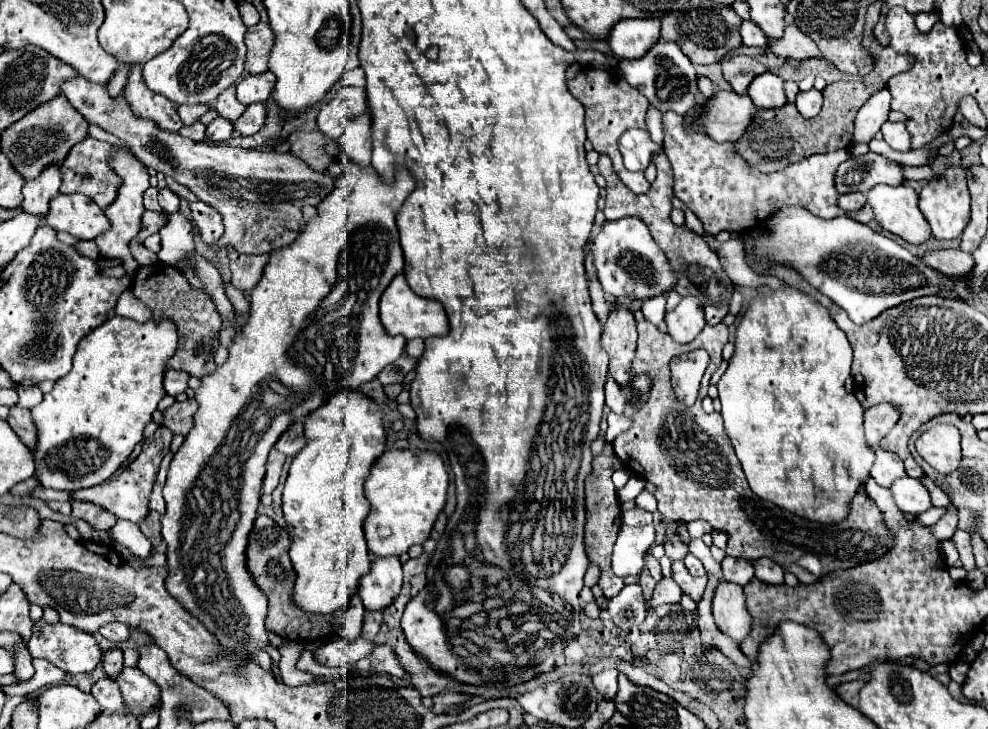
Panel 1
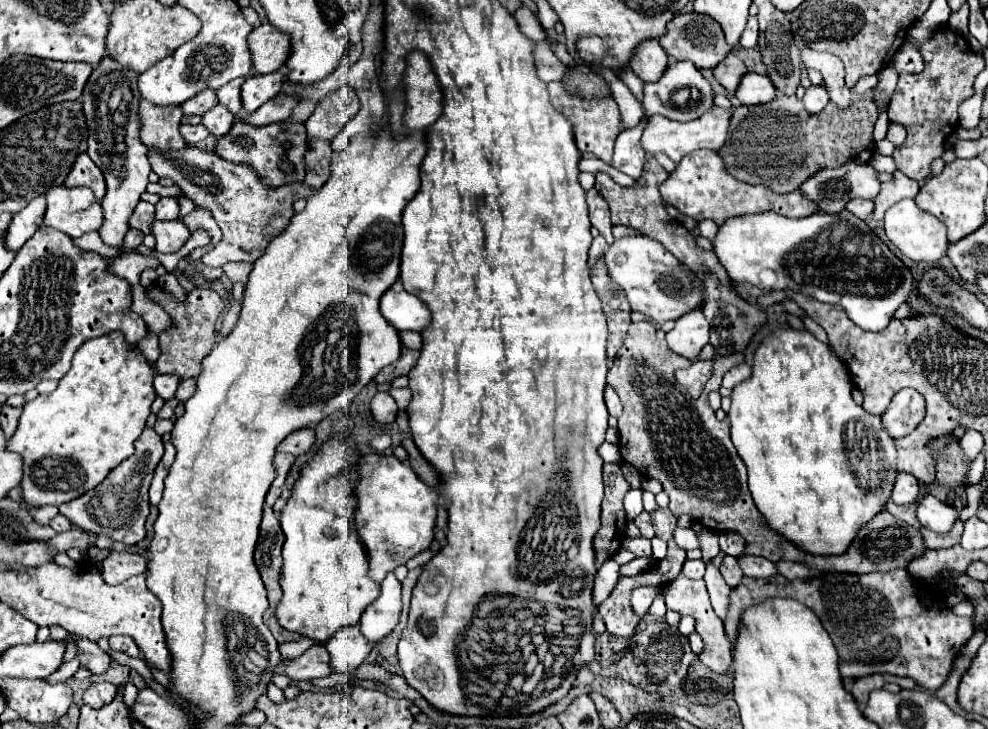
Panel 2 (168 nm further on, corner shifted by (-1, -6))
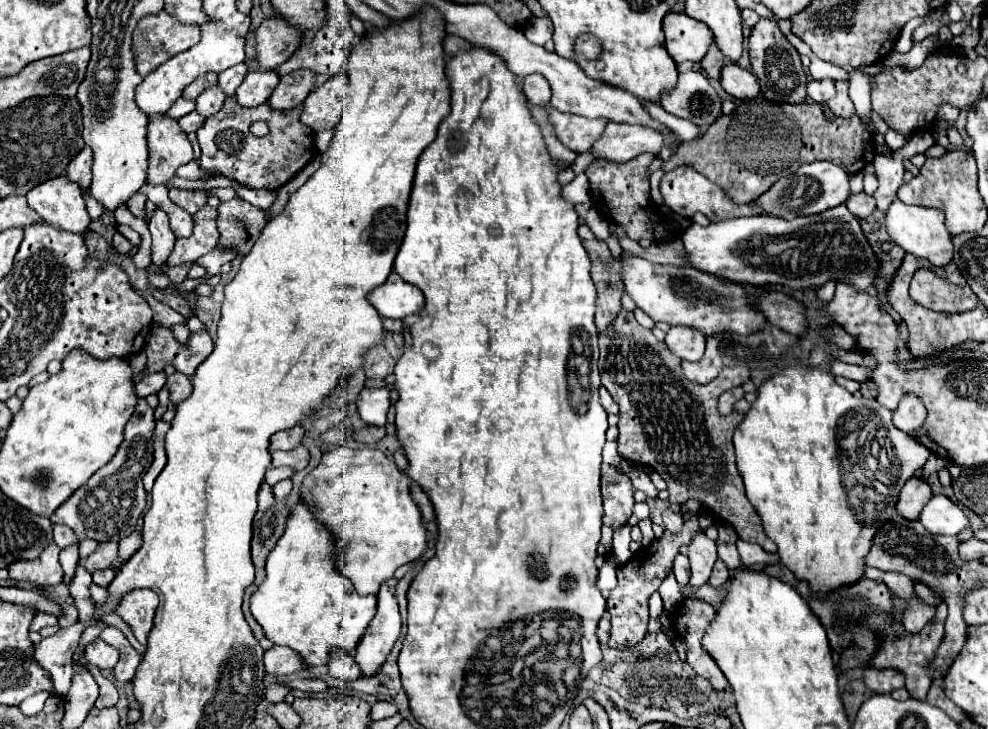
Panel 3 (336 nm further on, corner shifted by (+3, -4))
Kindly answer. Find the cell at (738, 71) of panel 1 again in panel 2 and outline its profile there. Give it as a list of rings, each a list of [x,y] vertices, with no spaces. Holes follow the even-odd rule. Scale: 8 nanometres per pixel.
[[[731,51],[713,71],[715,79],[729,91],[733,93],[737,89],[737,83],[741,81],[741,75],[747,73],[747,67],[743,65],[743,61]]]

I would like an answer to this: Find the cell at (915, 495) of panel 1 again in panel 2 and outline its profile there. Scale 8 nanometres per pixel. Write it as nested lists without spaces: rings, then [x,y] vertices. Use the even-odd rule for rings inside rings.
[[[927,495],[917,509],[917,517],[925,529],[933,533],[945,533],[951,531],[953,523],[959,519],[959,513],[953,505],[939,501],[933,495]]]

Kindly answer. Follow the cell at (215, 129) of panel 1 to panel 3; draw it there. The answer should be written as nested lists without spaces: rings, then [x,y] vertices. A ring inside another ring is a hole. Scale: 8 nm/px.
[[[211,87],[211,89],[205,89],[199,97],[197,97],[197,113],[207,119],[207,117],[213,117],[221,111],[221,105],[225,101],[225,93],[221,93],[219,87]]]

